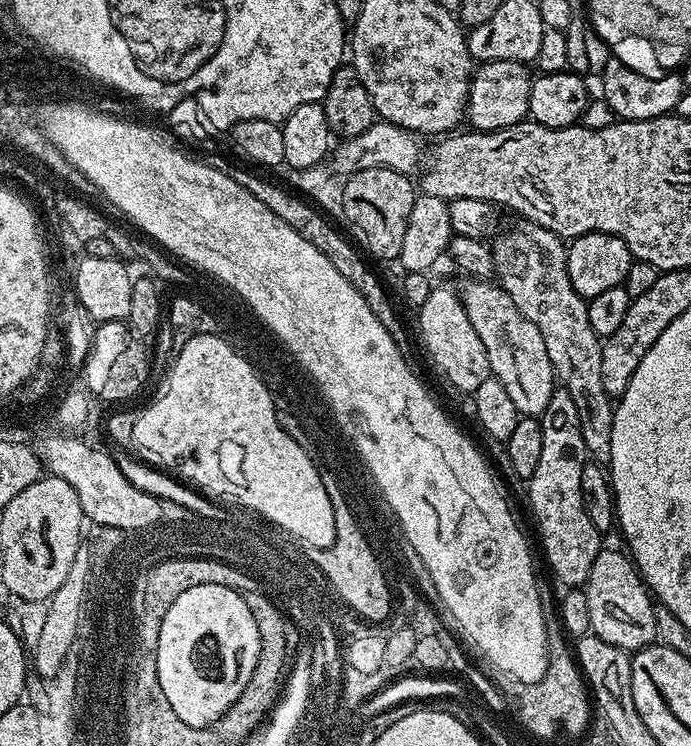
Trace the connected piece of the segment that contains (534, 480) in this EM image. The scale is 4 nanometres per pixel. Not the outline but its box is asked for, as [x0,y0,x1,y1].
[526,390,602,589]

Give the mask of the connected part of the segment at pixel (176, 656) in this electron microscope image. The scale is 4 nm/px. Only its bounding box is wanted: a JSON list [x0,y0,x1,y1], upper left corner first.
[158,584,260,730]

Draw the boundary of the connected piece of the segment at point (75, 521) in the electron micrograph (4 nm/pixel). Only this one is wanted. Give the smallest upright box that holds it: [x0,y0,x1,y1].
[14,475,84,601]

